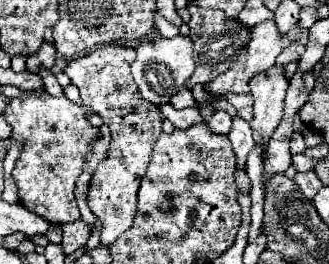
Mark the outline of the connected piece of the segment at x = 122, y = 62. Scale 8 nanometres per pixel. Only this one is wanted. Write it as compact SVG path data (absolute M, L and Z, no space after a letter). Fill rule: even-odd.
M109 44L93 50L87 56L75 58L65 66L71 84L81 90L81 100L87 108L97 112L111 130L111 144L105 160L99 162L91 176L87 200L91 212L103 222L101 244L113 244L131 224L137 212L137 190L147 172L151 148L161 134L161 112L157 106L141 100L137 84L131 76L131 62L135 50L121 44Z

